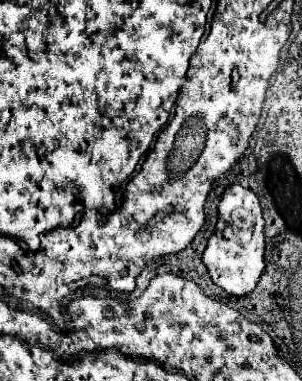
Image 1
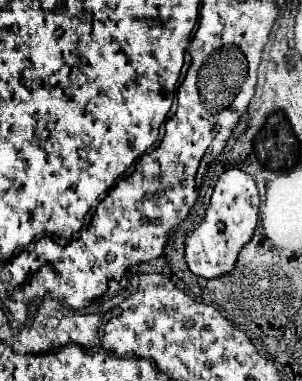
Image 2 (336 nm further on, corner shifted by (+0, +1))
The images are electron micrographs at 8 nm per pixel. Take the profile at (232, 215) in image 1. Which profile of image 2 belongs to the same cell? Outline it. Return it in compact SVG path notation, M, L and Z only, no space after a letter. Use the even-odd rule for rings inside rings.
M239 168L225 170L213 188L205 220L185 236L185 262L189 270L203 278L219 278L223 274L229 274L235 266L239 250L253 236L253 230L257 226L257 210L259 194L255 180Z

